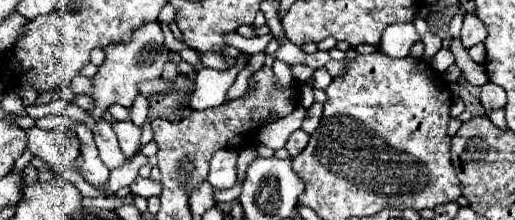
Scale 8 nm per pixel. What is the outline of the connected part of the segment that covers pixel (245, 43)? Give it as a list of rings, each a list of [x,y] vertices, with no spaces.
[[[231,32],[224,36],[225,43],[237,48],[240,52],[253,55],[258,52],[264,51],[273,38],[272,33],[258,37],[258,38],[245,38],[235,32]]]

